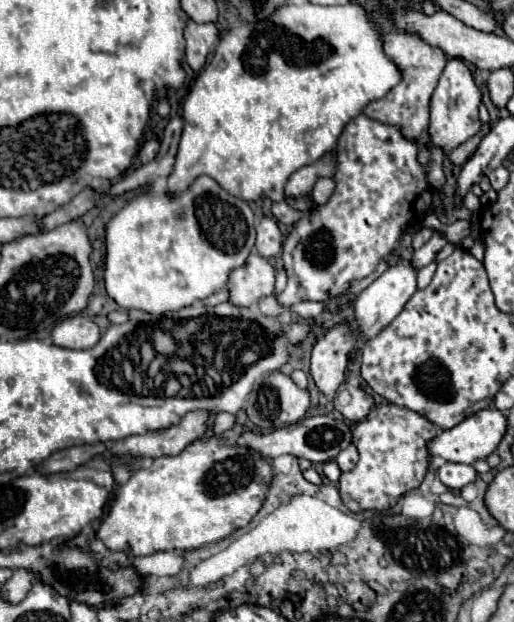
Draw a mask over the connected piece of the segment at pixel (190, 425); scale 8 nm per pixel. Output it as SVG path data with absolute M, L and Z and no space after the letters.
M194 410L188 412L180 424L170 426L166 430L146 432L142 436L128 436L120 440L110 452L112 454L132 454L132 456L174 456L180 454L188 444L204 438L210 420L214 418L208 410Z

